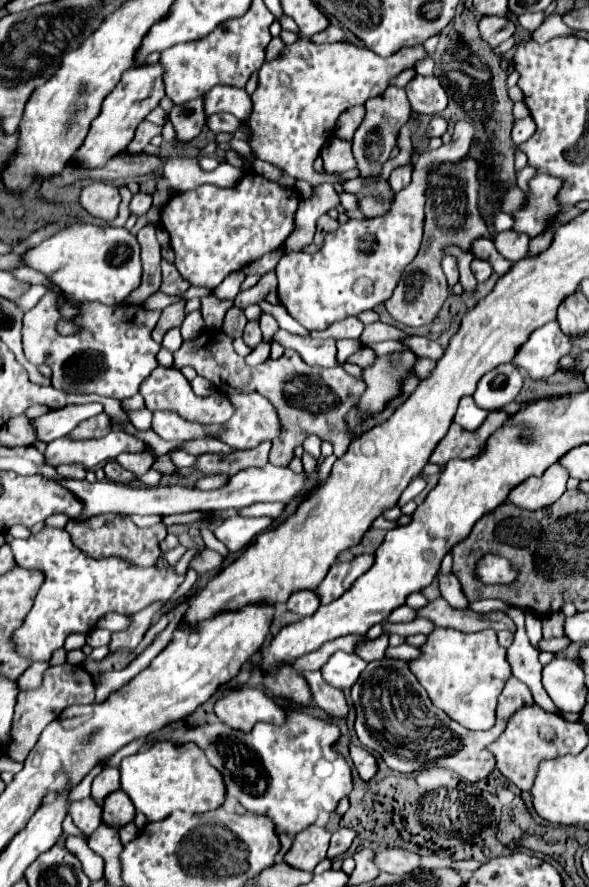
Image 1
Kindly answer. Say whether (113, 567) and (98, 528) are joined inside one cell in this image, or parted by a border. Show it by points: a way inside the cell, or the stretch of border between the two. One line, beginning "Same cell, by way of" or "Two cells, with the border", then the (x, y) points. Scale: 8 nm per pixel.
Two cells, with the border (64, 529), (69, 533), (73, 544), (85, 556), (95, 558), (95, 560), (116, 556), (126, 560), (128, 563), (134, 564), (136, 567), (153, 566)

